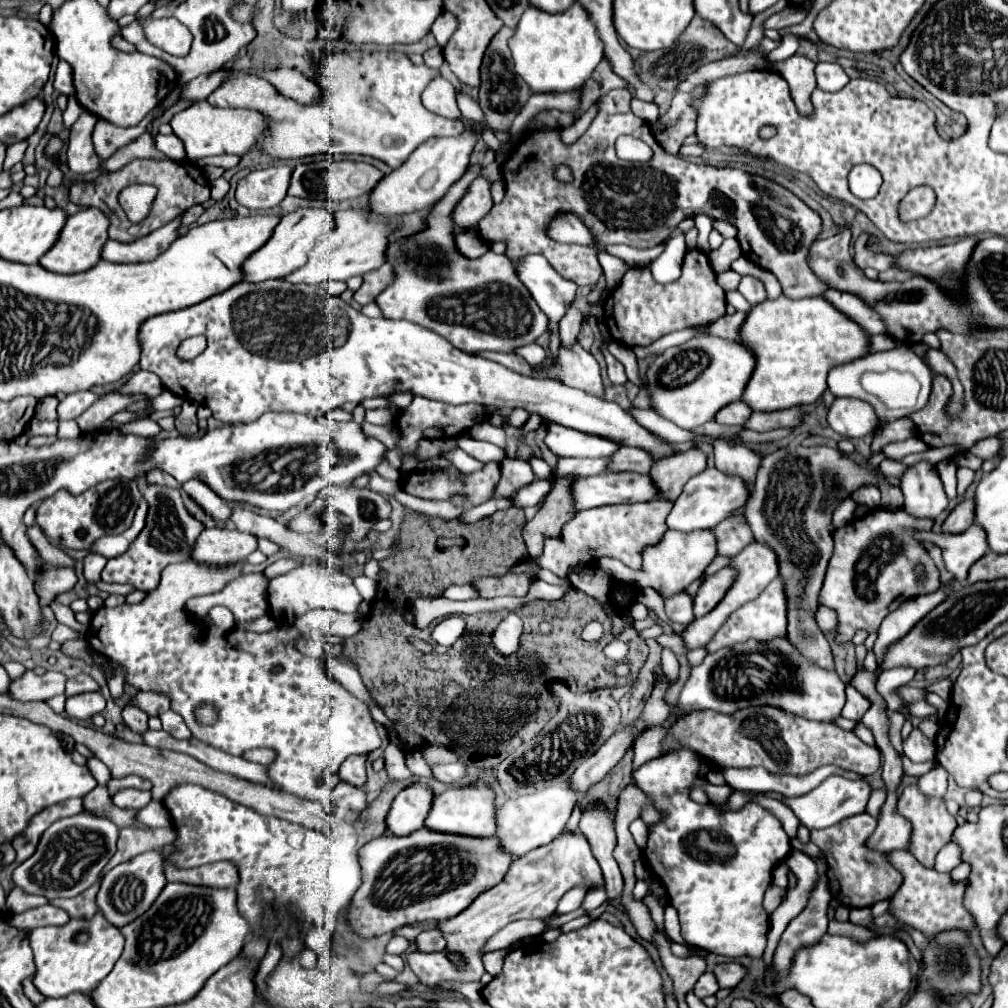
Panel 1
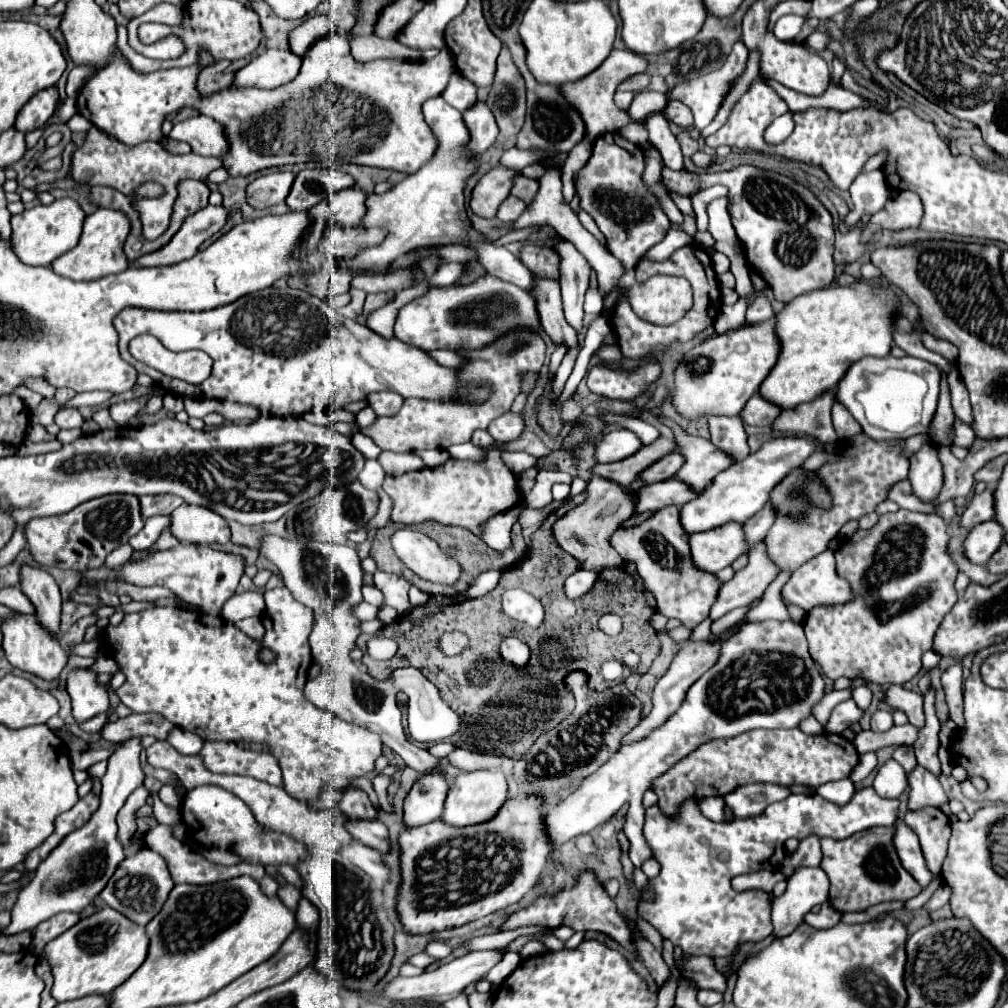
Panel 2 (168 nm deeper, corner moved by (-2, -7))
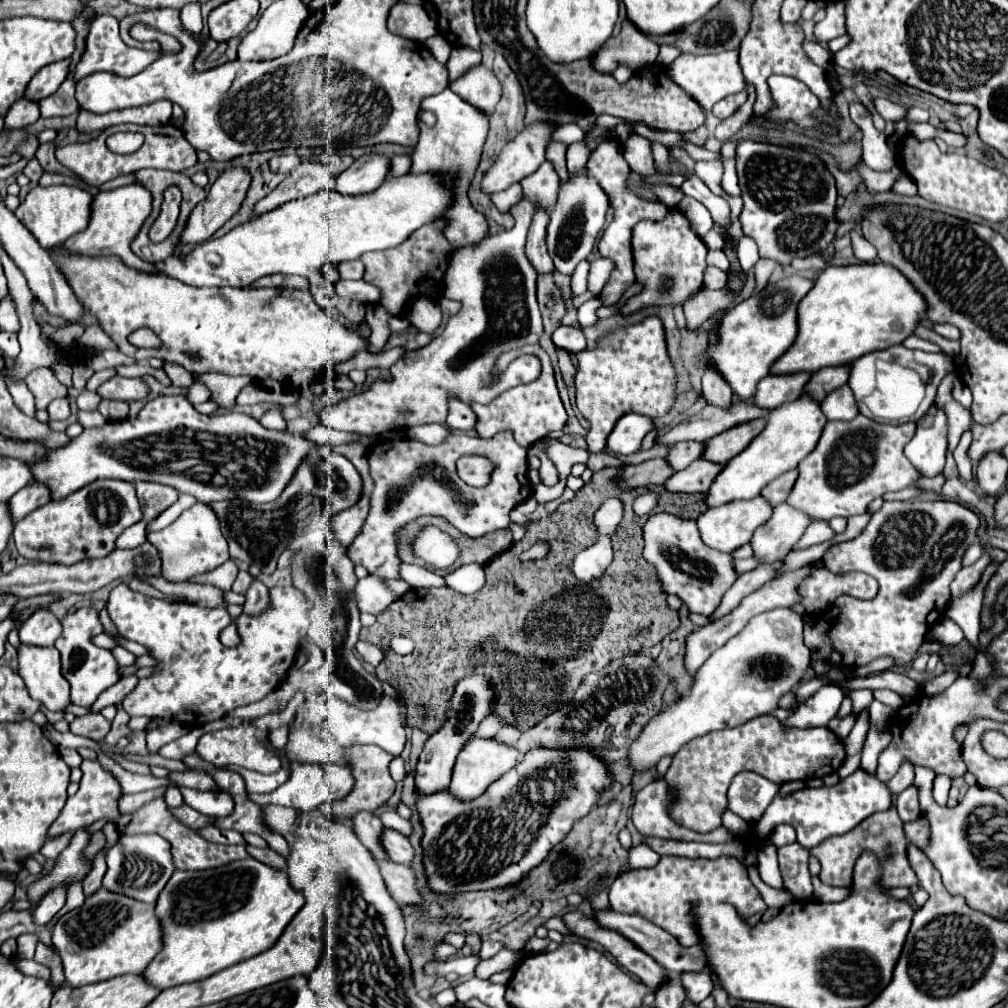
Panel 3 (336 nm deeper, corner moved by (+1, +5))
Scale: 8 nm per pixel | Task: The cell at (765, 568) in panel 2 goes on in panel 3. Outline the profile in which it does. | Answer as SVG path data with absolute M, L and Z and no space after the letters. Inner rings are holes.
M787 502L775 506L775 512L771 520L767 520L767 526L759 526L753 534L751 544L755 558L763 564L783 560L805 534L809 524L811 518L803 510L797 510Z

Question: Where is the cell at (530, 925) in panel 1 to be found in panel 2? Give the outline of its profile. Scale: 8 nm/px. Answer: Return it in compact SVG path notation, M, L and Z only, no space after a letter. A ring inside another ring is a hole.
M484 950L484 952L470 952L464 954L460 958L442 962L438 968L428 970L416 978L394 978L392 982L386 984L386 988L382 990L382 998L388 1000L398 1000L398 1002L408 1002L408 1000L434 1000L434 998L448 998L448 996L456 996L460 994L460 990L464 990L468 984L476 982L478 978L482 978L492 966L496 966L502 956L506 954L506 950Z

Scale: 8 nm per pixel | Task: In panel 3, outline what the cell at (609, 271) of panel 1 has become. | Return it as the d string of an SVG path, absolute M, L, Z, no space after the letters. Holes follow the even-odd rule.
M579 141L568 146L566 152L566 164L570 174L581 172L590 156L590 151L585 142Z

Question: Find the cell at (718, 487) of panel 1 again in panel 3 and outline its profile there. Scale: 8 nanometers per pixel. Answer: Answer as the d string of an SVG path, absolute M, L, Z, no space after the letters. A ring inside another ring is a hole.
M799 396L789 404L781 404L767 416L767 428L733 460L727 462L727 468L715 478L707 492L707 504L719 506L733 500L751 500L777 476L787 470L797 468L797 464L817 446L817 440L825 428L827 416L821 410L821 404L811 396Z

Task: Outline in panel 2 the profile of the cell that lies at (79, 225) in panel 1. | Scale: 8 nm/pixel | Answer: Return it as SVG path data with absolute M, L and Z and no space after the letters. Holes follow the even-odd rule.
M98 208L94 214L86 216L78 246L72 248L70 252L62 254L60 258L56 258L52 262L52 270L58 276L70 278L70 280L96 280L96 278L102 278L108 274L122 272L128 268L128 258L122 252L128 232L130 232L130 222L126 220L126 216L122 216L122 212Z

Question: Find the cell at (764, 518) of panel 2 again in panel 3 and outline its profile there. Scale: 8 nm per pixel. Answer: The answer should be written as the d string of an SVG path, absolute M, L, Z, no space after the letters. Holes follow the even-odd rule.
M791 470L791 472L785 472L783 476L775 478L773 482L769 482L763 490L761 490L761 496L771 504L771 506L777 506L781 502L787 500L789 492L793 490L793 484L797 480L797 470Z

